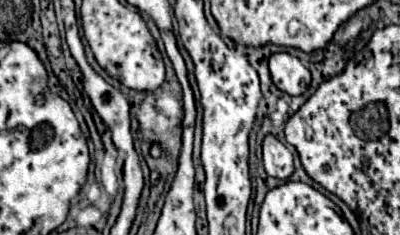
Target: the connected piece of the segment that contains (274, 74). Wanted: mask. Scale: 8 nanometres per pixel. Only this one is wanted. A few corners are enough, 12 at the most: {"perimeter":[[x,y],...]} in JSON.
{"perimeter":[[297,56],[269,58],[273,84],[291,96],[309,88],[311,72]]}

